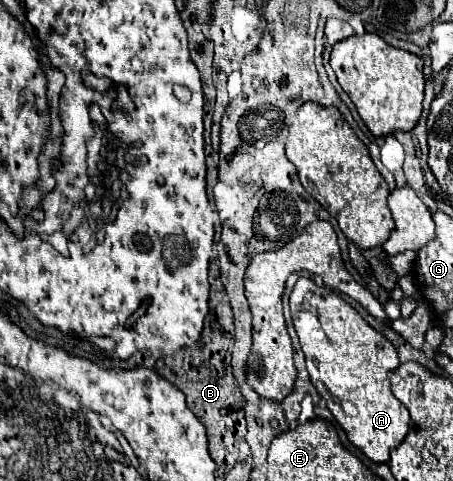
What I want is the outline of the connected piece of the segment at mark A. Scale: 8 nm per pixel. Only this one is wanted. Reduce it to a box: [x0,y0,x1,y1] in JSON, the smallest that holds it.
[289,278,409,462]

